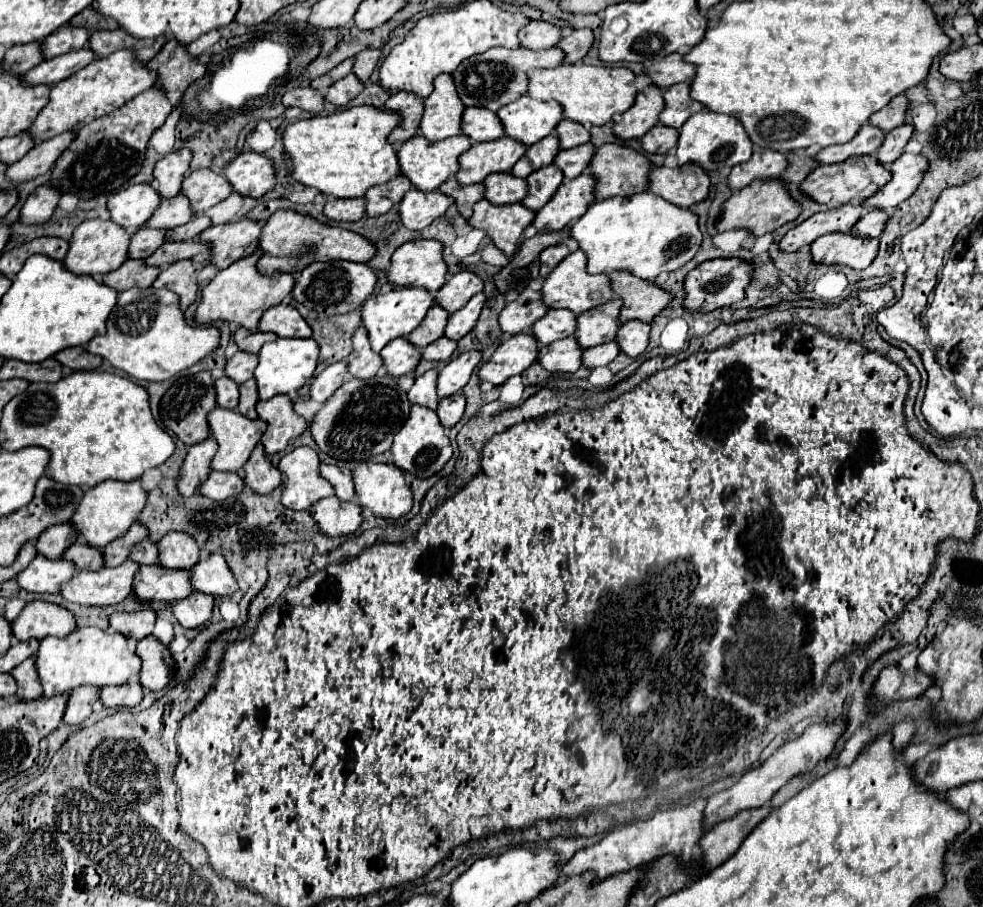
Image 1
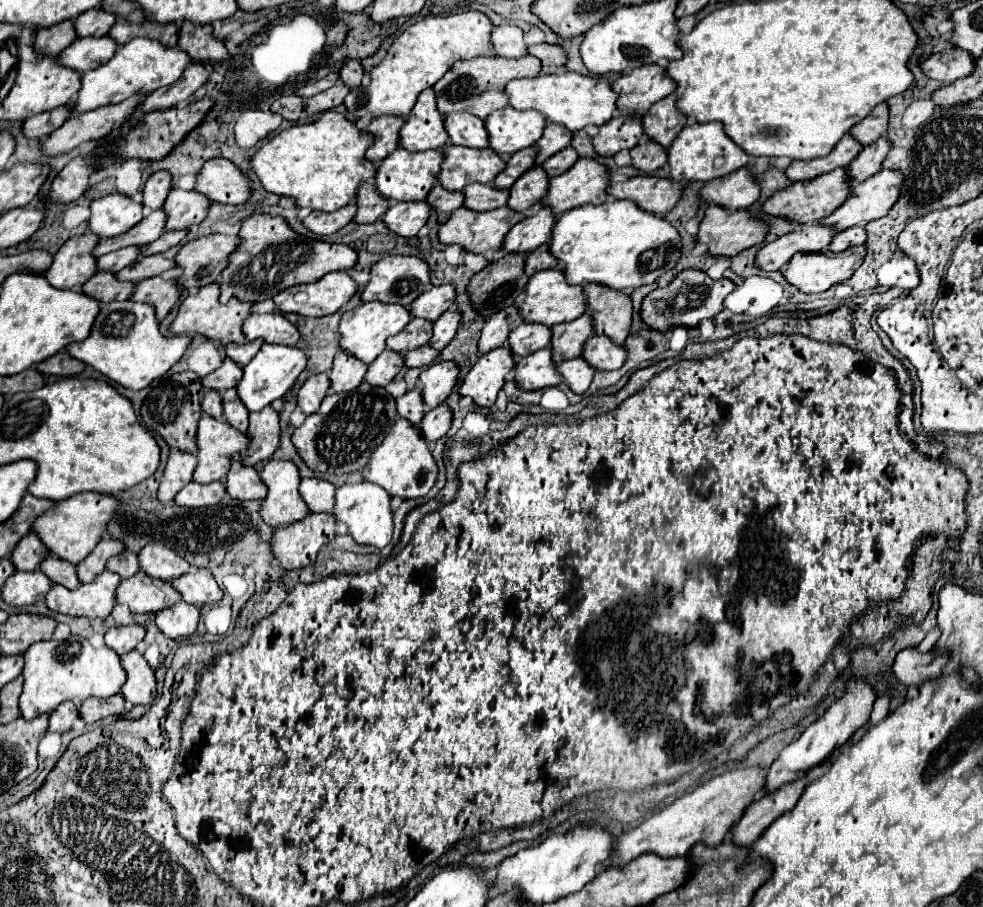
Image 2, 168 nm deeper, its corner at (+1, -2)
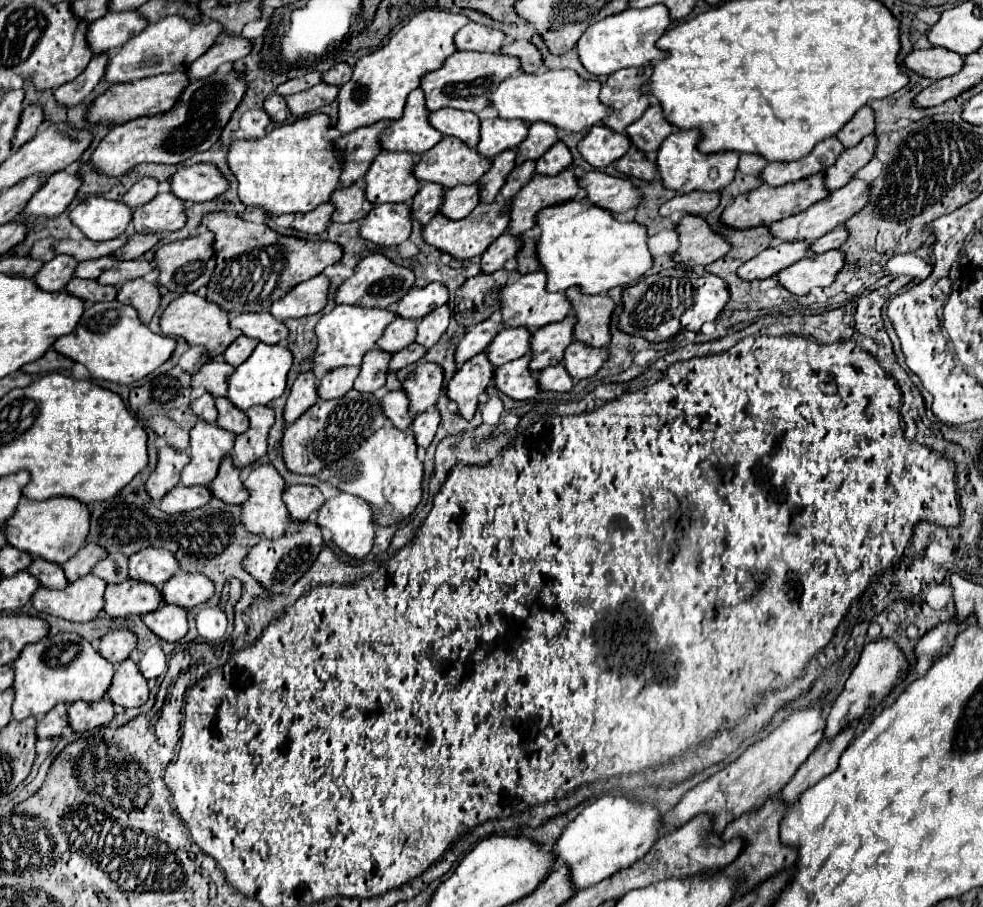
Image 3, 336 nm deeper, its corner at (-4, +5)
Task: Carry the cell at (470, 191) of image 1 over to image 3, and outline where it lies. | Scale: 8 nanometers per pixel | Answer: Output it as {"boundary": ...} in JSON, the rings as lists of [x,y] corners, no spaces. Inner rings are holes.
{"boundary":[[[423,184],[417,190],[417,196],[413,196],[411,220],[419,222],[419,224],[427,224],[439,212],[443,192],[445,190],[439,184]]]}

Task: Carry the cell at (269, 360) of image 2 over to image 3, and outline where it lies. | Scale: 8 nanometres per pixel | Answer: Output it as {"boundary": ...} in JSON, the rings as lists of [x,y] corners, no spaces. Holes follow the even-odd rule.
{"boundary":[[[257,344],[257,348],[253,350],[253,354],[235,368],[233,376],[229,378],[229,388],[227,388],[227,398],[239,408],[239,410],[249,410],[255,404],[269,404],[271,400],[279,398],[285,392],[285,384],[287,384],[287,372],[293,364],[293,356],[291,352],[281,346],[265,346],[265,344]]]}

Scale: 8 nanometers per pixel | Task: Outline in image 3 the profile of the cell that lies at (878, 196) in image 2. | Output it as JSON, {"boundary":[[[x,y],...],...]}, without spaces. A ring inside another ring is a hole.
{"boundary":[[[853,178],[851,182],[847,182],[843,188],[839,190],[833,190],[825,200],[813,204],[811,208],[807,208],[805,212],[799,212],[795,216],[789,216],[785,220],[779,220],[779,222],[773,222],[769,224],[769,234],[779,240],[779,242],[799,242],[799,240],[805,240],[805,242],[813,242],[821,236],[825,236],[827,232],[835,230],[839,224],[843,224],[849,216],[853,216],[853,212],[859,212],[865,204],[869,202],[869,184],[863,182],[863,180],[857,180]]]}

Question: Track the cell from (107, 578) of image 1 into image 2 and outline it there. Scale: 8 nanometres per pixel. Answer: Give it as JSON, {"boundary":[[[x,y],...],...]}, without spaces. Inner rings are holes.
{"boundary":[[[104,571],[92,583],[82,583],[72,591],[68,591],[68,587],[54,585],[46,595],[46,605],[52,611],[66,615],[104,619],[116,605],[116,587],[120,581],[120,575]]]}

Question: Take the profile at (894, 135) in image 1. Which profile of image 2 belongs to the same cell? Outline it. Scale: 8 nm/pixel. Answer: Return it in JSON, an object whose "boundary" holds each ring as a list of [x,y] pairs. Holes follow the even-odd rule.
{"boundary":[[[880,137],[876,143],[870,143],[862,149],[862,153],[846,167],[848,177],[854,181],[864,181],[882,169],[882,161],[892,149],[892,141],[888,137]]]}

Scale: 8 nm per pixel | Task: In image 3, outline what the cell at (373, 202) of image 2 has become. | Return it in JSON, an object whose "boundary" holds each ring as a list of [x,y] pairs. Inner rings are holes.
{"boundary":[[[359,182],[353,184],[353,186],[349,186],[349,188],[343,188],[343,190],[333,192],[331,204],[335,206],[335,212],[331,216],[331,222],[353,222],[353,220],[361,220],[373,208],[373,204],[369,204],[365,200],[363,184],[359,184]]]}

